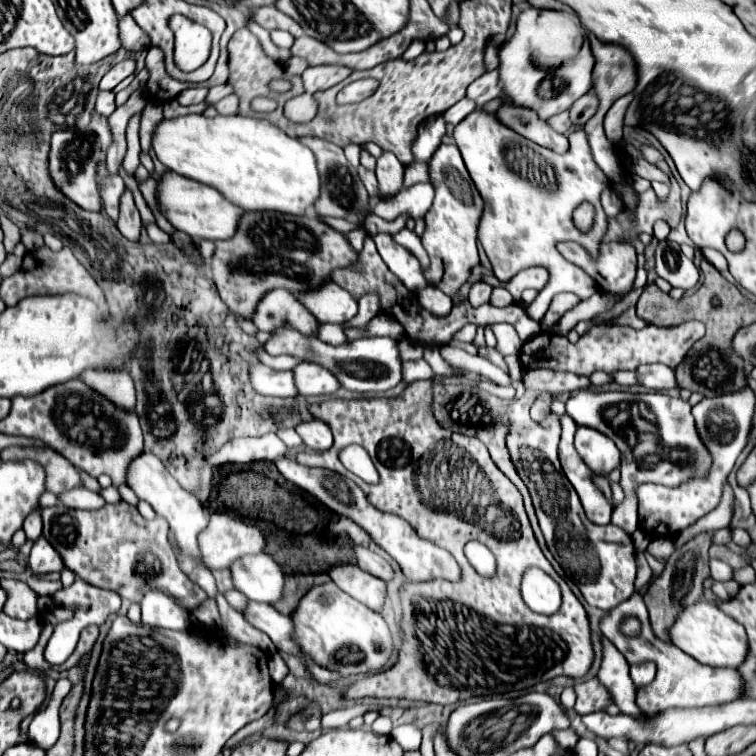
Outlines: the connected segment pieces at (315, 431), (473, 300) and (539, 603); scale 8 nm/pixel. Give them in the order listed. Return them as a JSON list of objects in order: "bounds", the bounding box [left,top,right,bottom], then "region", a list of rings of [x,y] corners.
[{"bounds":[295,421,333,451],"region":[[[309,421],[309,423],[301,423],[295,427],[295,431],[301,435],[301,439],[305,441],[307,449],[313,451],[325,451],[333,447],[333,435],[327,423],[323,421]]]},{"bounds":[469,283,493,307],"region":[[[473,283],[471,285],[471,293],[469,293],[469,303],[473,307],[479,307],[483,303],[489,303],[491,291],[493,291],[493,287],[489,283]]]},{"bounds":[521,567,561,615],"region":[[[531,567],[525,571],[521,595],[525,603],[541,615],[553,615],[561,609],[561,589],[559,585],[541,569]]]}]

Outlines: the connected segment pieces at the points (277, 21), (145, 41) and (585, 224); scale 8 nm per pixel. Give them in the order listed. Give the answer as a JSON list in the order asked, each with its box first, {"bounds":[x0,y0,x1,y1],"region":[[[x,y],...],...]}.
[{"bounds":[253,7,303,37],"region":[[[259,7],[253,11],[253,19],[265,27],[265,29],[285,29],[289,31],[293,37],[301,37],[303,29],[297,21],[293,21],[289,15],[285,15],[283,11],[279,11],[277,7]]]},{"bounds":[119,15,151,51],"region":[[[125,15],[119,19],[119,39],[121,39],[121,47],[127,51],[143,51],[151,45],[151,37],[141,31],[141,27],[133,21],[131,15]]]},{"bounds":[573,203,595,233],"region":[[[581,203],[573,213],[573,223],[581,233],[589,233],[595,219],[595,207],[591,203]]]}]

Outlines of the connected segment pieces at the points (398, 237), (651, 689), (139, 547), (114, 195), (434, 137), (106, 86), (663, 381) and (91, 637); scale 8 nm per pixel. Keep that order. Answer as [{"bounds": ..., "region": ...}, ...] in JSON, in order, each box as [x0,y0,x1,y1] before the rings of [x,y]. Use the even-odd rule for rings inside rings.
[{"bounds":[391,229,425,263],"region":[[[401,229],[399,233],[395,233],[395,235],[391,235],[391,237],[393,237],[395,243],[403,245],[405,249],[409,249],[421,263],[425,263],[425,249],[421,247],[421,239],[419,239],[413,231],[409,231],[409,229]]]},{"bounds":[601,593,745,717],"region":[[[633,593],[631,599],[623,601],[615,609],[611,609],[609,615],[605,615],[601,619],[601,631],[623,653],[623,657],[631,665],[641,663],[641,661],[655,661],[657,663],[657,679],[649,687],[637,691],[637,707],[649,717],[663,713],[667,709],[697,709],[697,707],[725,705],[725,703],[737,701],[745,695],[745,679],[741,677],[741,673],[737,669],[717,669],[717,667],[701,665],[697,659],[683,653],[681,649],[667,645],[667,643],[661,643],[661,639],[657,639],[649,627],[647,607],[645,607],[643,597],[639,593]],[[627,617],[639,619],[639,623],[641,623],[639,635],[629,637],[621,631],[621,625]]]},{"bounds":[41,503,207,611],"region":[[[129,503],[105,505],[101,511],[73,511],[65,505],[41,509],[43,537],[65,561],[65,567],[85,583],[119,593],[131,603],[141,603],[145,589],[167,593],[185,611],[197,609],[207,593],[195,585],[179,567],[169,543],[169,527],[165,519],[147,521]]]},{"bounds":[97,163,125,221],"region":[[[99,163],[97,169],[99,169],[97,181],[103,185],[101,195],[103,195],[105,213],[107,213],[113,221],[117,221],[117,219],[119,219],[119,199],[121,199],[121,195],[125,193],[125,183],[123,183],[123,179],[117,177],[117,175],[111,175],[111,177],[109,177],[107,171],[105,171],[105,163]]]},{"bounds":[413,115,447,163],"region":[[[443,115],[429,117],[425,123],[421,123],[417,139],[413,143],[415,163],[429,163],[431,155],[441,145],[441,139],[445,137],[445,133],[447,133],[447,125],[445,125]]]},{"bounds":[99,61,135,91],"region":[[[121,61],[117,63],[103,79],[99,85],[99,91],[111,91],[115,85],[119,85],[125,77],[129,77],[135,71],[135,61]]]},{"bounds":[635,363,677,391],"region":[[[649,363],[649,365],[641,365],[635,369],[637,381],[639,385],[647,387],[647,389],[655,389],[655,391],[667,391],[677,387],[675,383],[675,371],[671,367],[665,367],[661,363]]]},{"bounds":[61,627,99,669],"region":[[[85,627],[85,629],[81,631],[81,639],[79,639],[79,645],[77,645],[75,653],[61,665],[61,669],[71,669],[71,667],[75,667],[75,665],[79,663],[79,659],[81,659],[85,653],[91,651],[91,647],[93,647],[97,635],[99,635],[99,629],[97,629],[97,627]]]}]

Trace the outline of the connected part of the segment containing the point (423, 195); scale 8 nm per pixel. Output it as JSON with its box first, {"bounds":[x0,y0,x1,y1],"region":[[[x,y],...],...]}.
{"bounds":[373,183,433,221],"region":[[[415,183],[391,197],[382,198],[373,208],[373,213],[387,221],[393,221],[399,215],[409,215],[411,219],[421,219],[433,203],[433,185]]]}

